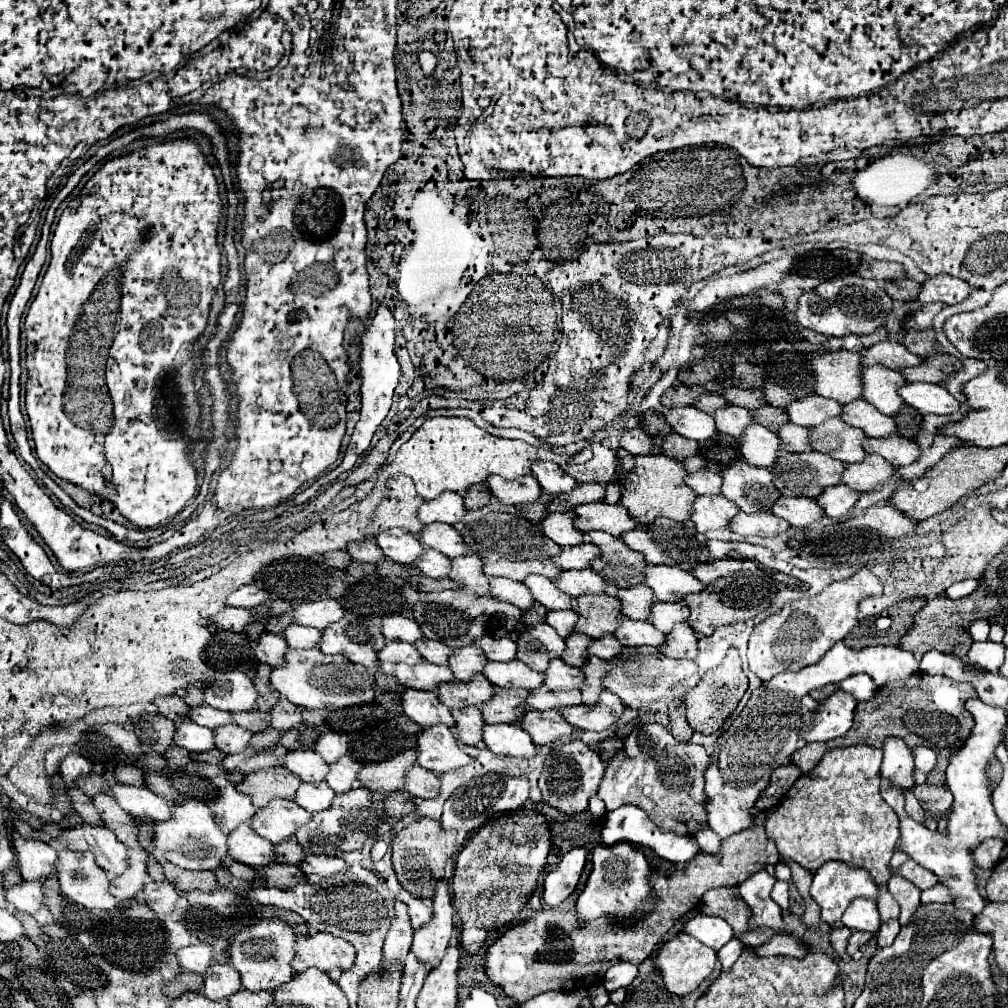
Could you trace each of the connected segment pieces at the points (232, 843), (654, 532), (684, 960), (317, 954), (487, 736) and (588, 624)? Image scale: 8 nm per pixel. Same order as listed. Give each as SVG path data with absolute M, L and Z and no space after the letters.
M246 822L228 834L228 854L236 862L252 868L262 868L274 860L272 844L258 834L252 834L252 828Z
M656 518L652 524L638 524L636 528L624 532L620 538L624 538L624 544L630 550L644 554L644 560L648 564L666 564L666 566L680 566L684 570L692 570L694 566L708 560L708 550L702 548L700 540L694 536L694 530L674 520Z
M680 932L670 938L668 942L664 942L662 948L658 950L658 956L654 958L654 966L656 966L656 970L662 972L666 990L676 996L686 996L686 994L694 992L700 986L700 982L712 974L714 964L716 964L716 952L696 938L688 936L686 932Z
M310 932L296 938L296 958L292 968L304 972L306 968L318 968L324 972L348 970L354 962L354 948L344 938L336 938L328 932Z
M486 724L482 730L482 742L496 754L518 758L532 758L538 754L538 748L518 724Z
M580 596L576 598L576 630L588 634L590 638L600 638L602 634L610 634L620 624L620 600L616 596Z

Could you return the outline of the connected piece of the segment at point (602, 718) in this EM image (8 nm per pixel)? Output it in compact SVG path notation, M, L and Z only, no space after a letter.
M602 690L600 700L592 706L562 706L558 712L562 714L562 718L582 730L592 730L592 732L602 732L610 726L614 726L614 722L620 718L622 710L626 706L622 704L620 698L616 698L616 694L612 694L610 690Z

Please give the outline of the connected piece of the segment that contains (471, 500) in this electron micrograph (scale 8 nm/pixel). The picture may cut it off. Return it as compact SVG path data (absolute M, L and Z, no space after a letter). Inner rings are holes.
M480 484L480 486L470 486L468 488L468 494L464 494L464 504L466 504L466 508L468 510L476 510L476 508L480 508L480 506L484 506L484 504L488 504L490 502L490 490L488 490L488 486L486 484Z

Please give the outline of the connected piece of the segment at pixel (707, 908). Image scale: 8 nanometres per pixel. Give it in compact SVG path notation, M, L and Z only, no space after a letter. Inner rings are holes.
M716 888L708 890L702 898L702 912L714 914L724 918L736 932L746 932L748 930L748 920L750 920L750 908L744 904L740 898L732 898L732 890L736 888Z

